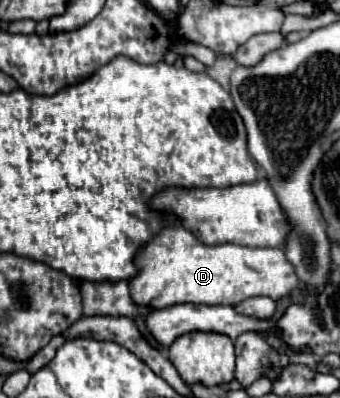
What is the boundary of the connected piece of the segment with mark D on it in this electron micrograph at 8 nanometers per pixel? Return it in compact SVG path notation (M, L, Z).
M166 225L160 229L160 233L154 235L152 241L148 241L134 257L138 273L128 281L132 291L132 301L140 307L170 307L176 303L208 303L208 305L238 305L244 299L250 297L270 297L278 301L284 297L290 289L298 285L296 273L292 271L292 265L286 261L284 251L278 247L244 247L234 243L224 245L202 245L190 231L186 231L182 225Z

